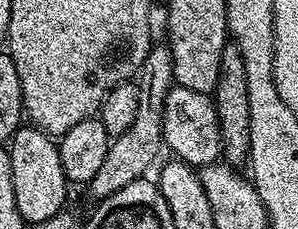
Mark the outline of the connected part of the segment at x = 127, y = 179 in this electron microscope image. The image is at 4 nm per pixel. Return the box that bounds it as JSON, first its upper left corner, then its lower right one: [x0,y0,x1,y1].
[88,46,174,199]

